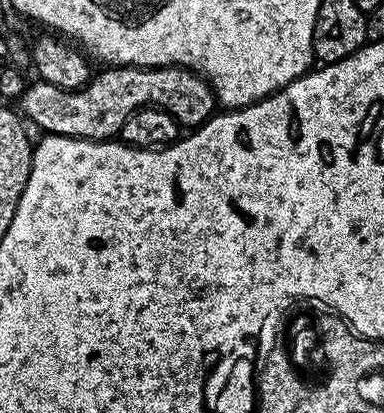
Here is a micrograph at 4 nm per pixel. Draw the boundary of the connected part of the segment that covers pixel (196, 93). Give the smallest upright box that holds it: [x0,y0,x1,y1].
[18,65,217,141]

